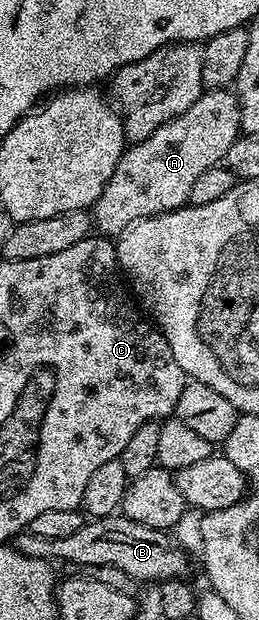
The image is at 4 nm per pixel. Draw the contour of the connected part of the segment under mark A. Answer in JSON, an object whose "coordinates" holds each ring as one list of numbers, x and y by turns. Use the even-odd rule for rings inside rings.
{"coordinates":[[208,90,204,95,182,114,178,114,170,122,166,122,150,138,137,144,125,147,118,166,114,166,114,174,110,174,110,182,106,182,106,190,92,205,92,223,99,235,118,238,131,224,145,220,151,216,160,216,163,212,172,212,175,208,183,208,188,204,188,195,194,182,205,170,217,167,223,161,230,146,240,131,240,106,232,90]]}

